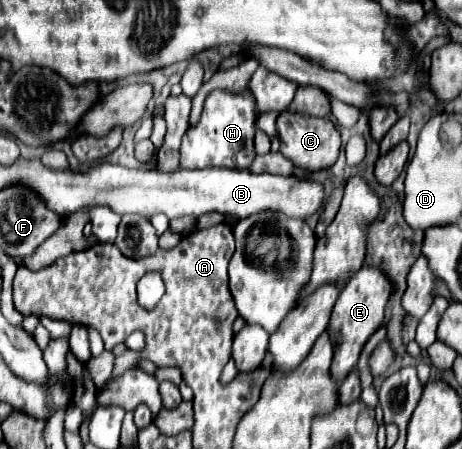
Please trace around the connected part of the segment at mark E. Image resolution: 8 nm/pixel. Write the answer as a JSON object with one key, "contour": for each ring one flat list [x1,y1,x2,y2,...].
{"contour":[[363,265,359,269,359,273,355,273,349,279,349,283,345,285,345,289,341,291,341,295,333,307,329,329,327,329,331,333,333,333,333,329,341,329,339,333,333,333,335,357,333,357,333,369,331,371,333,371,335,381,341,381,357,365,357,359,359,359,363,345,383,323,385,305,387,305,387,299,391,297,393,291,395,291,395,285,391,283,391,279,379,267,371,267,371,265]]}

